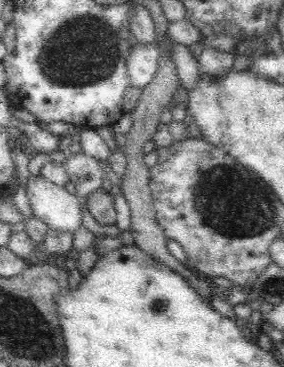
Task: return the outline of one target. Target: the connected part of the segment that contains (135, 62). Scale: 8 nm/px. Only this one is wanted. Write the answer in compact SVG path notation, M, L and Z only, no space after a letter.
M154 43L147 45L133 44L127 58L129 85L138 89L149 86L156 75L158 47Z

